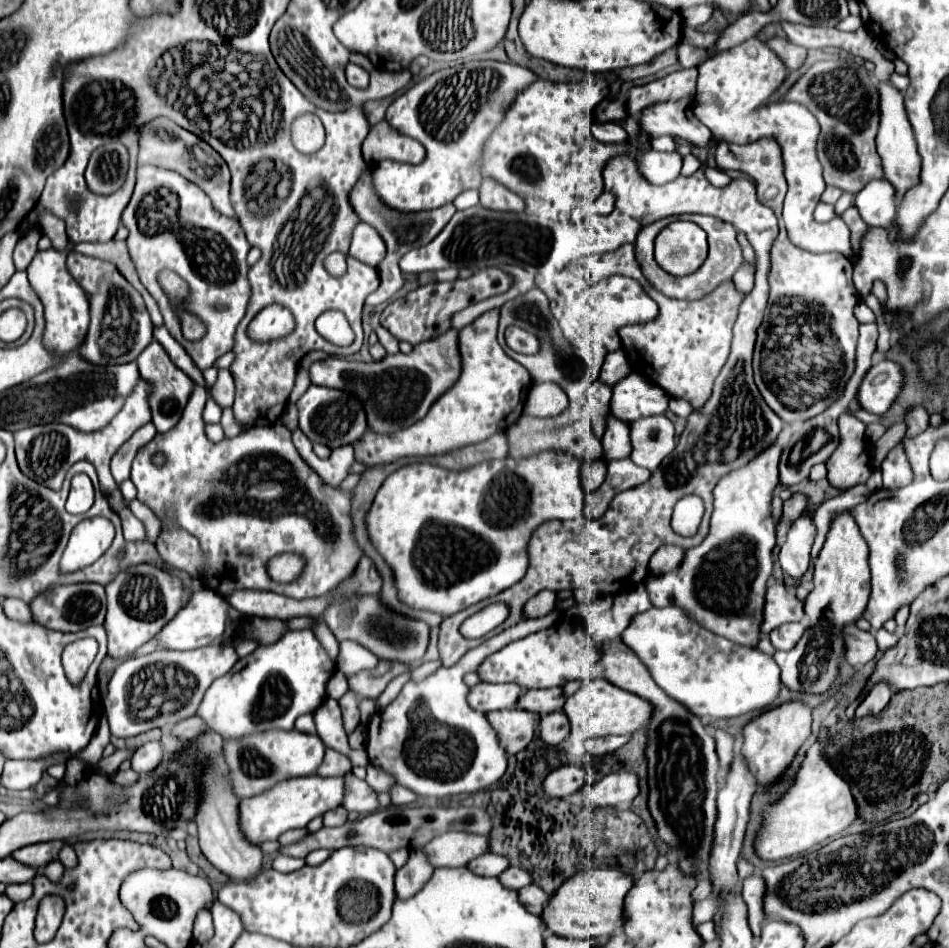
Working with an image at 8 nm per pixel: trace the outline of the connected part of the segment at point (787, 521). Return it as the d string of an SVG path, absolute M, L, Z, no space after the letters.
M795 493L791 495L785 503L783 503L783 515L781 515L781 521L777 521L777 545L783 543L791 523L797 519L797 515L801 515L801 511L805 509L805 503L807 503L807 497L801 495L801 493Z

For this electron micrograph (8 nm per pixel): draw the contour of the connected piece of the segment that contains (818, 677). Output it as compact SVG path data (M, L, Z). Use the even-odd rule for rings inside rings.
M849 509L837 513L829 525L825 545L815 561L815 589L805 601L805 613L813 619L801 641L787 653L773 653L775 663L781 669L781 683L791 691L827 691L837 675L837 657L843 653L841 627L857 621L865 603L869 601L869 565L867 565L867 543Z

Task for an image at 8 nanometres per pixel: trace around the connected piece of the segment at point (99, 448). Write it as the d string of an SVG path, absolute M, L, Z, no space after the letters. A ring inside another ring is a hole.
M139 381L139 385L135 387L133 395L129 395L129 399L125 401L123 409L117 413L117 417L113 417L113 421L109 423L109 427L101 429L101 431L93 431L93 433L77 433L77 429L63 425L63 423L49 423L49 425L35 425L35 427L27 427L15 433L15 453L17 453L17 463L19 467L25 471L27 477L35 479L41 485L47 485L51 489L59 489L63 483L65 473L69 471L69 467L75 461L89 461L99 477L99 487L105 495L109 495L111 491L115 491L115 479L109 471L109 461L113 457L113 453L145 423L151 421L151 411L147 405L147 391L149 385L145 381Z

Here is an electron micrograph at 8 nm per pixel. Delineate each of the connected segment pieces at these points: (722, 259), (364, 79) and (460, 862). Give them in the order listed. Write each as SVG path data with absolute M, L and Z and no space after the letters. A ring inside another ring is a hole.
M683 215L681 219L685 221L695 221L699 227L703 227L707 231L707 241L709 241L709 255L705 259L705 263L701 265L701 269L697 269L695 273L691 275L685 275L685 277L675 277L675 275L669 275L667 271L663 271L655 257L653 257L653 241L655 237L659 235L659 231L669 225L673 221L673 217L665 217L665 219L659 219L657 223L651 223L649 227L643 227L635 239L635 255L637 255L637 261L641 265L641 271L643 275L653 283L655 289L659 289L661 293L673 297L673 299L701 299L705 297L707 293L711 293L715 287L719 287L723 281L729 281L733 277L733 273L743 265L743 253L741 253L741 245L737 243L737 231L733 225L721 221L721 219L715 219L715 217L709 217L709 215Z
M349 63L347 65L347 81L353 87L357 87L357 89L367 89L367 85L369 85L369 73L365 73L365 71L361 71L361 67Z
M449 831L427 843L423 853L433 867L465 867L471 859L487 851L487 841L483 835Z

